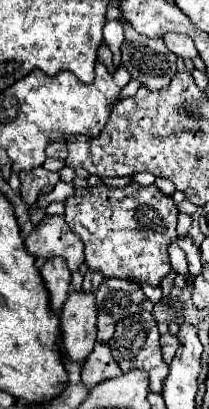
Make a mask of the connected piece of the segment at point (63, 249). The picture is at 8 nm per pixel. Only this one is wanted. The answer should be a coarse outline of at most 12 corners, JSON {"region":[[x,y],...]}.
{"region":[[62,215],[44,221],[24,241],[30,255],[62,257],[74,273],[82,241]]}

